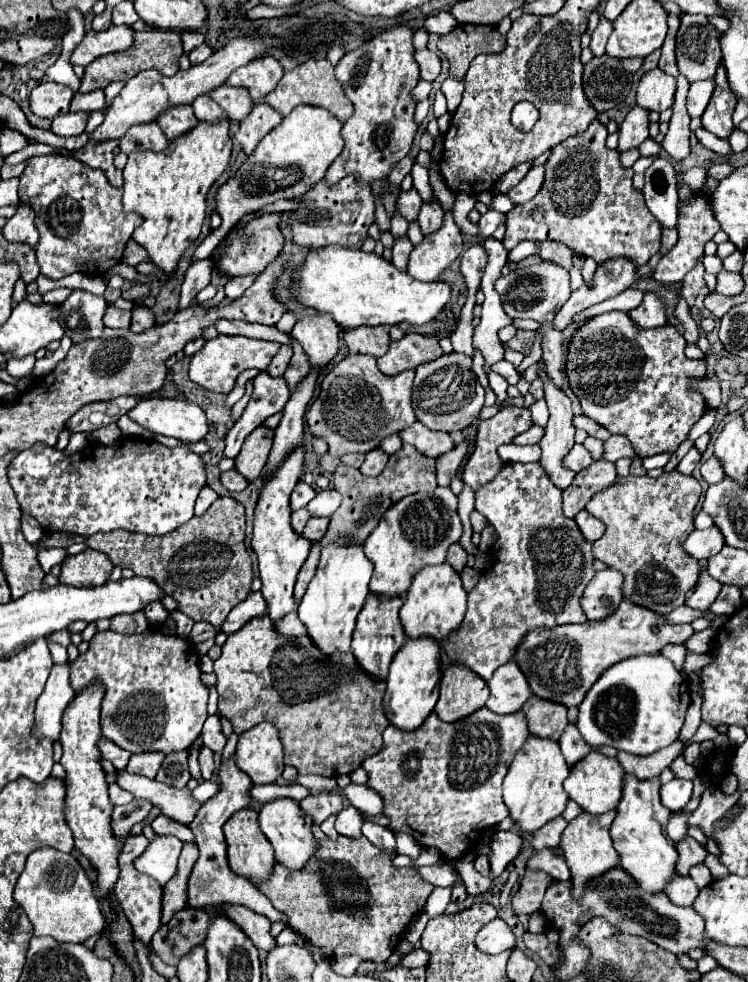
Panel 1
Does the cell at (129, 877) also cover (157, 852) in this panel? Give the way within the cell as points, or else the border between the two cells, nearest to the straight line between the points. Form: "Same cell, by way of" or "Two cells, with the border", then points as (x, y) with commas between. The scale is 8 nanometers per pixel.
Two cells, with the border (151, 842), (146, 852), (142, 853), (142, 856), (134, 861), (134, 865), (138, 871), (153, 877), (163, 886)

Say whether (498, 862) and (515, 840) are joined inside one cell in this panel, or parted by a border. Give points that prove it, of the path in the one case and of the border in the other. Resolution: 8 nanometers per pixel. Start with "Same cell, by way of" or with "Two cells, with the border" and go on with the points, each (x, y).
Same cell, by way of (502, 850)

